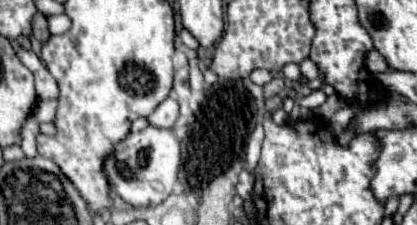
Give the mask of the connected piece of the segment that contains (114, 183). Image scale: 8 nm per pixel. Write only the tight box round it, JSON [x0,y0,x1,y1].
[104,126,180,206]

